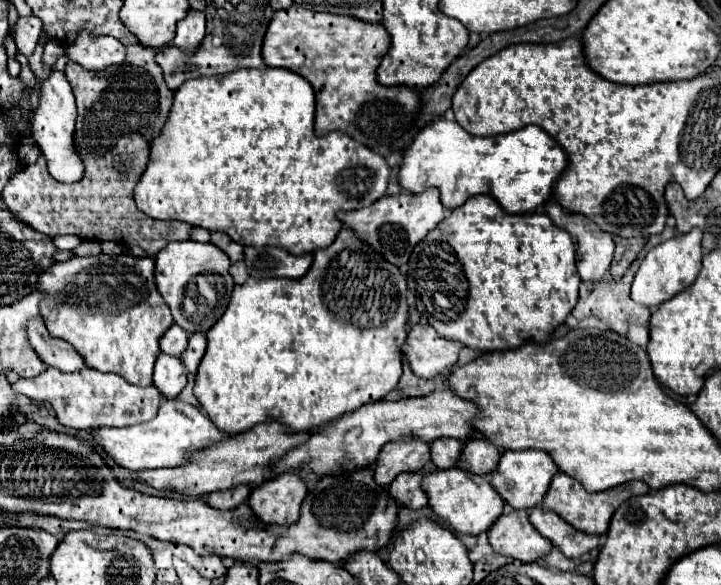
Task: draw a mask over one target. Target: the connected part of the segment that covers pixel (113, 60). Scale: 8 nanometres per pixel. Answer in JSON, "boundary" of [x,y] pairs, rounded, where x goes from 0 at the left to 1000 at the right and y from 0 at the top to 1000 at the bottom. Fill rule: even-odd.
{"boundary":[[[114,53],[92,94],[122,121],[144,121],[175,104],[175,77],[158,63],[128,63]]]}

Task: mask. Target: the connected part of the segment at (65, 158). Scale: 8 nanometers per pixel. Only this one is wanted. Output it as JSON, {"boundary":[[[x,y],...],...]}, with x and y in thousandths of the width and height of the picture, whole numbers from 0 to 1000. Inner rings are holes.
{"boundary":[[[72,118],[69,128],[58,138],[55,159],[53,159],[53,183],[44,190],[42,221],[44,238],[53,244],[55,258],[61,262],[67,275],[67,292],[75,306],[89,313],[103,313],[114,306],[114,275],[103,255],[100,231],[103,231],[103,210],[105,210],[105,176],[100,162],[100,149],[92,135],[92,128],[80,118]]]}

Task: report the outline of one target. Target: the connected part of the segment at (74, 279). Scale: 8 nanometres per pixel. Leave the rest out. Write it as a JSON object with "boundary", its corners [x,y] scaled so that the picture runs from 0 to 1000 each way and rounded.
{"boundary":[[[178,432],[169,436],[133,436],[133,439],[100,439],[89,450],[75,450],[67,463],[61,463],[53,477],[53,494],[64,497],[69,508],[58,515],[58,545],[72,576],[94,583],[119,621],[144,638],[161,638],[175,651],[202,662],[211,658],[211,627],[222,600],[222,579],[241,552],[236,525],[216,494],[214,477],[214,443],[211,439],[183,439]]]}

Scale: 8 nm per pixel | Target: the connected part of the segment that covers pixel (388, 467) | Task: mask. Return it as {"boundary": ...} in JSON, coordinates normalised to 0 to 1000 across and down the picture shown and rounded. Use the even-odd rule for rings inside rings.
{"boundary":[[[549,750],[546,757],[535,757],[535,764],[527,771],[519,819],[538,832],[552,809],[560,805],[583,805],[596,791],[596,757],[583,750]]]}

